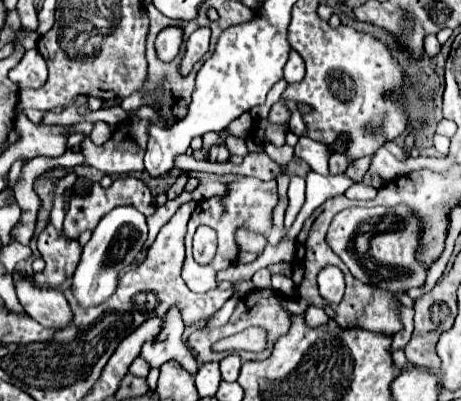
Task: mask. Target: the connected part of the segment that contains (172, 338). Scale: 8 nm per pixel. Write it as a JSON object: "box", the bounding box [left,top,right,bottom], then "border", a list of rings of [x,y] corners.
{"box":[141,308,199,374],"border":[[[171,308],[165,314],[163,334],[155,338],[155,342],[147,342],[141,350],[141,356],[151,364],[151,368],[157,368],[169,360],[179,362],[189,374],[197,374],[199,364],[189,350],[189,346],[183,342],[183,320],[177,308]]]}

